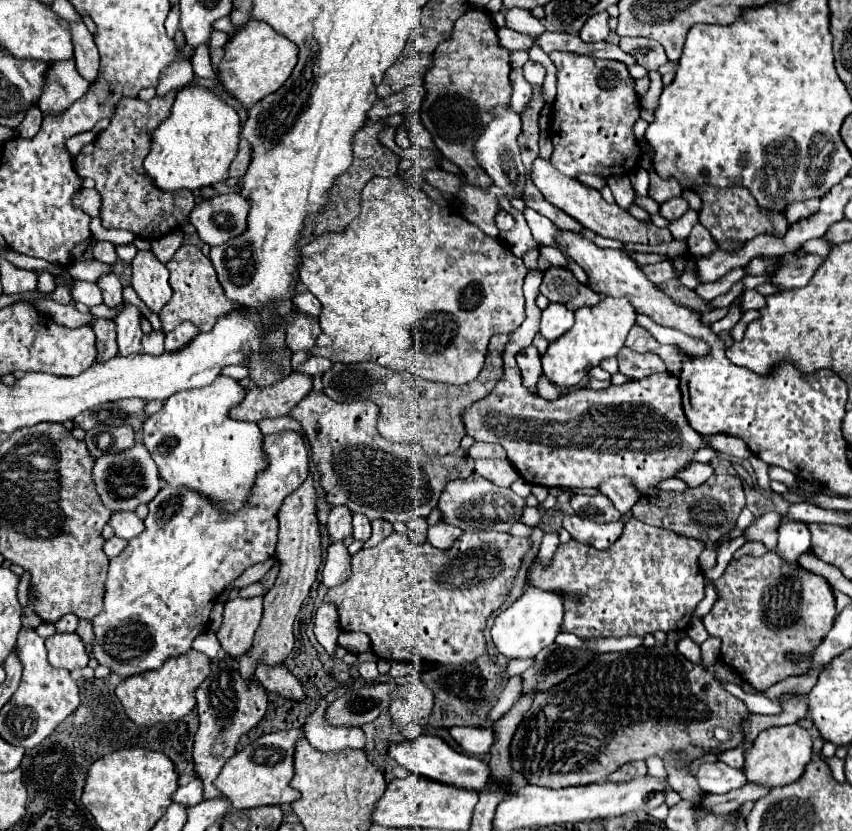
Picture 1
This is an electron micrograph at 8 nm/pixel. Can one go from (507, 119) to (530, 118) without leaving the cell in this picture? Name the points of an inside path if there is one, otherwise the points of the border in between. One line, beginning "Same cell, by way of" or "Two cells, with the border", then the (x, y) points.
Two cells, with the border (521, 120), (521, 133), (520, 135), (518, 135), (517, 142), (521, 151), (522, 163), (524, 163), (527, 178)

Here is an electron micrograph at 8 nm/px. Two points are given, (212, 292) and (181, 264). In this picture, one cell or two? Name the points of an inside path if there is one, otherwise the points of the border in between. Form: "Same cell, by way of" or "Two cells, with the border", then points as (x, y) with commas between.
Same cell, by way of (198, 269)

